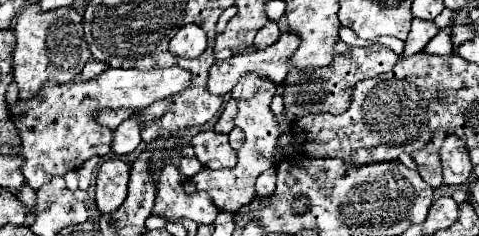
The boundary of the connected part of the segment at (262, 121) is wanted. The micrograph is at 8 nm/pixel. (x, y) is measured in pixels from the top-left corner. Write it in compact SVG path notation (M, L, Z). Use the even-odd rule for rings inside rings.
M248 73L244 77L240 77L240 81L236 83L236 87L232 89L232 97L238 101L238 115L236 115L236 125L244 131L246 135L246 141L244 145L238 149L238 165L234 169L218 169L218 171L212 171L212 169L204 169L200 171L198 175L194 177L188 177L186 181L190 181L198 191L206 191L214 205L222 211L230 211L230 213L236 213L240 207L248 205L252 201L252 197L256 195L254 193L254 181L256 177L274 167L274 157L276 157L276 151L282 155L282 157L288 157L288 155L294 155L296 149L292 145L286 145L286 147L278 147L278 137L280 137L280 127L278 127L278 119L274 117L272 109L270 109L270 103L272 103L272 97L276 95L276 83L266 79L266 77L260 77L256 73Z

